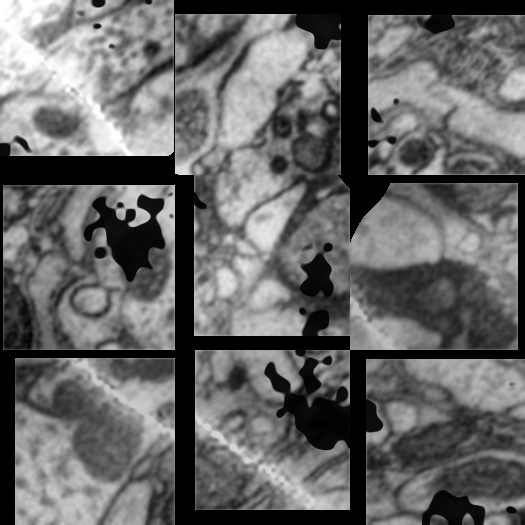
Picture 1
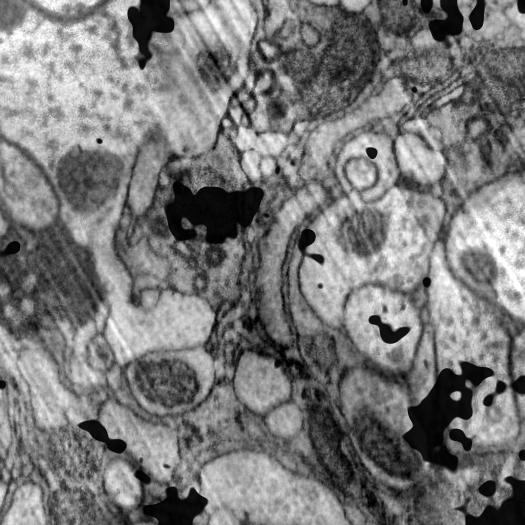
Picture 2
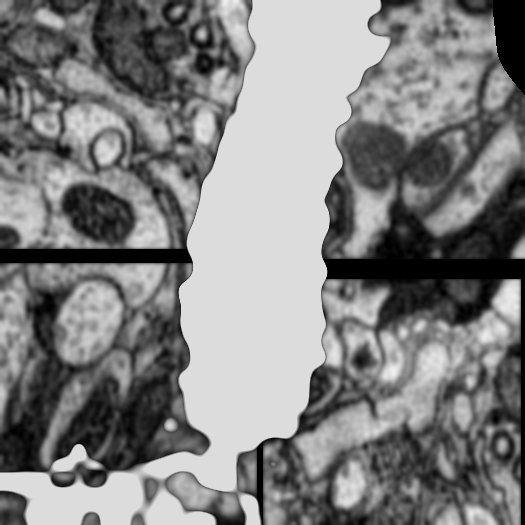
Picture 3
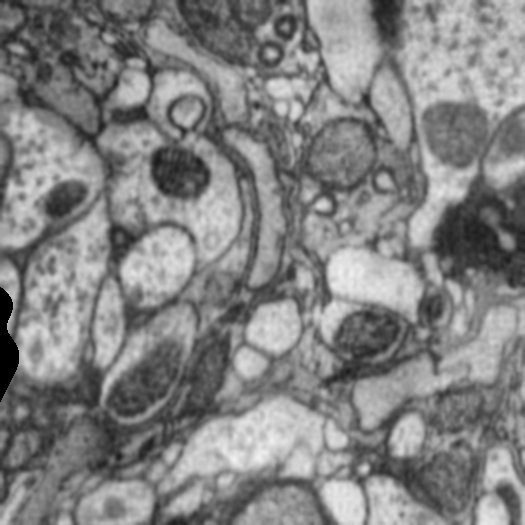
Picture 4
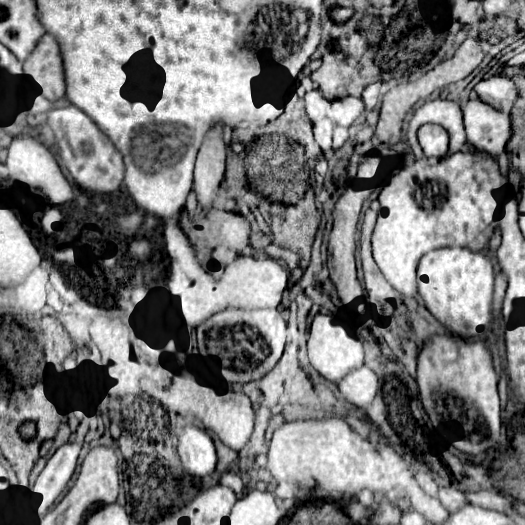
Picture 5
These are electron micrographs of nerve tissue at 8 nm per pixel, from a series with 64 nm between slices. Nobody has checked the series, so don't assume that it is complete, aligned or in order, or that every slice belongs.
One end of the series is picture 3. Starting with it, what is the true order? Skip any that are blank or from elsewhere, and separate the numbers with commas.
3, 1, 4, 2, 5

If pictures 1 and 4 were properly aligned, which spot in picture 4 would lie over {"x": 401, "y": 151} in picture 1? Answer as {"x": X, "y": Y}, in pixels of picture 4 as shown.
{"x": 444, "y": 299}

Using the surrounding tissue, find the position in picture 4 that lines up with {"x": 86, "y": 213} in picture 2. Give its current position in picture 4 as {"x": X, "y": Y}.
{"x": 455, "y": 170}

